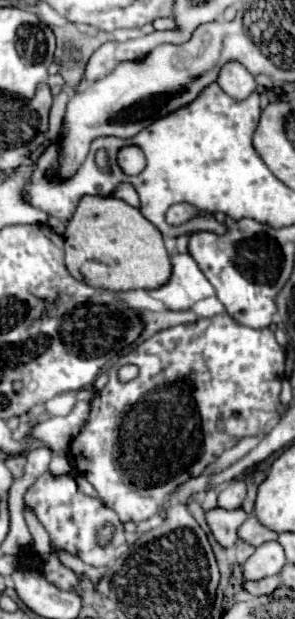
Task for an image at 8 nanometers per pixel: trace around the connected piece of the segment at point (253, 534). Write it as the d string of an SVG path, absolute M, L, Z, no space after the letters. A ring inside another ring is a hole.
M255 516L247 518L247 520L241 524L237 536L239 536L243 542L255 546L255 548L261 546L263 542L277 540L277 532L273 532L273 530L269 530L269 528L265 528L265 526L261 526L261 524L255 520Z

